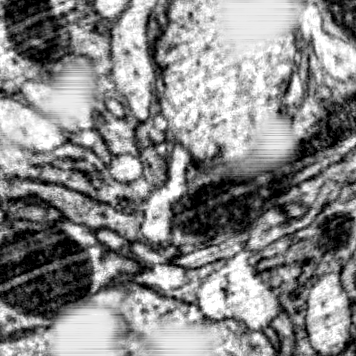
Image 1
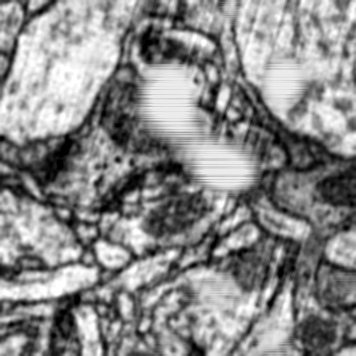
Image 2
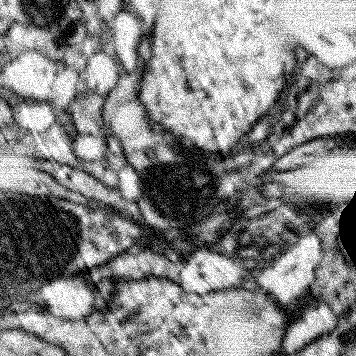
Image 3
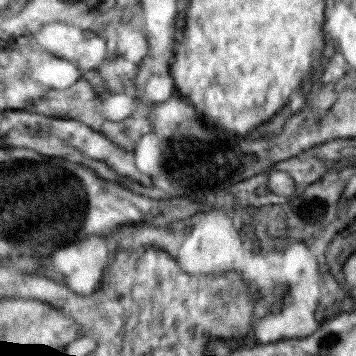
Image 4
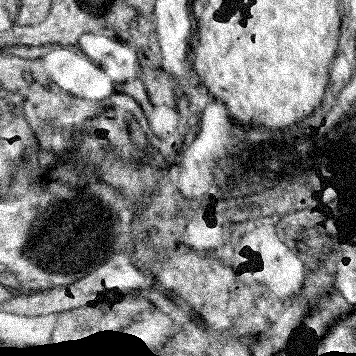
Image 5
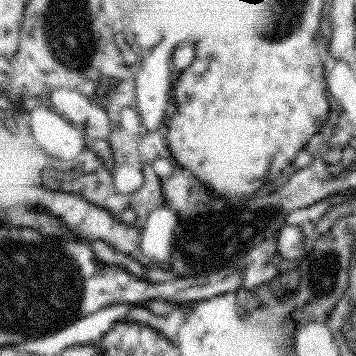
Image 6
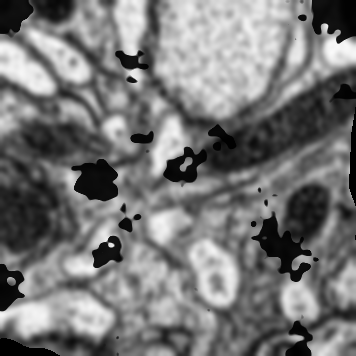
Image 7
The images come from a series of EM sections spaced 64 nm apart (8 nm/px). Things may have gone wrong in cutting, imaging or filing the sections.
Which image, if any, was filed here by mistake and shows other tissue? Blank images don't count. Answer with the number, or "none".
2

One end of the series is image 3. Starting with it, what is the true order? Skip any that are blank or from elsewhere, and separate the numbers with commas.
3, 4, 6, 1, 5, 7

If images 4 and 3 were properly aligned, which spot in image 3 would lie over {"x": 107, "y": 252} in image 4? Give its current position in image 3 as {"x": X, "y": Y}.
{"x": 100, "y": 279}

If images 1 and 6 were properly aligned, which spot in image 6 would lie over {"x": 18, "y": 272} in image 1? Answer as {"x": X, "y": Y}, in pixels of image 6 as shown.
{"x": 5, "y": 285}

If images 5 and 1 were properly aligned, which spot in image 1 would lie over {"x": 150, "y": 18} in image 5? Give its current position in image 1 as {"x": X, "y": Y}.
{"x": 106, "y": 67}

